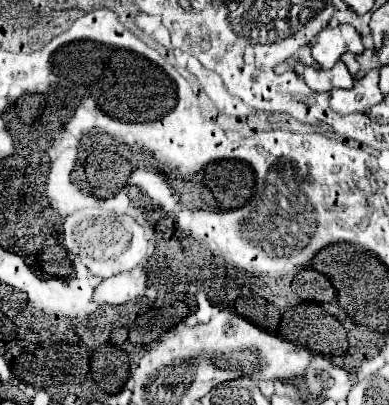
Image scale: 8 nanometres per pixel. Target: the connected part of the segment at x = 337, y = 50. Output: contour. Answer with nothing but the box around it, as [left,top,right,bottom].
[311,25,365,69]

